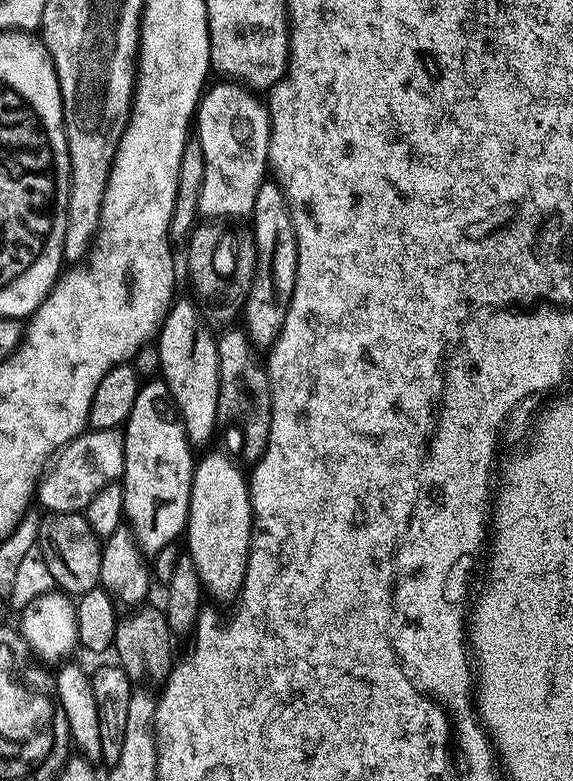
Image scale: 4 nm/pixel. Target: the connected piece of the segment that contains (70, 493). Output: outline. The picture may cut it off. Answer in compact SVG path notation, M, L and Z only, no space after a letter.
M115 428L85 430L56 453L50 467L38 485L38 504L48 512L83 512L88 504L108 484L115 484L124 475L124 433Z

